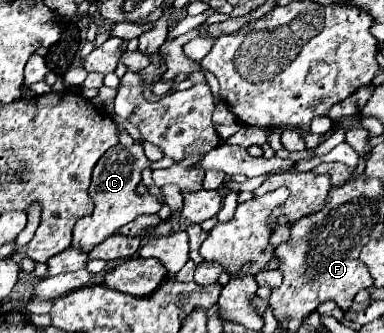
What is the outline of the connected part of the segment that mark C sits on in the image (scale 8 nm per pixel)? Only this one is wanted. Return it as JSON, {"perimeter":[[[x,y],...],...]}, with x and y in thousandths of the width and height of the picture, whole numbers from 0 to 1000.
{"perimeter":[[[315,429],[289,441],[247,495],[242,538],[232,556],[232,586],[247,604],[247,634],[232,652],[211,652],[190,688],[190,742],[211,742],[216,754],[237,754],[253,730],[289,712],[310,682],[331,676],[362,646],[409,640],[419,628],[419,604],[404,586],[383,586],[367,598],[352,562],[367,550],[367,520],[388,502],[393,483],[372,459],[372,435],[352,429],[346,441],[320,441]]]}

